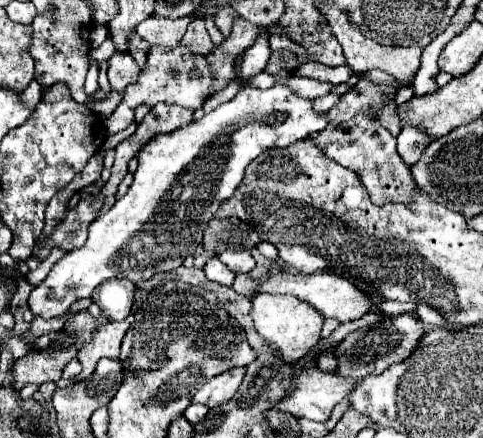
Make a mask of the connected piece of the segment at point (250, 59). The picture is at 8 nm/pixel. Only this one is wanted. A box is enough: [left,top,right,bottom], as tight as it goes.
[236,30,270,84]

